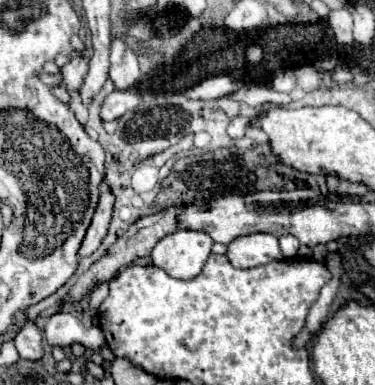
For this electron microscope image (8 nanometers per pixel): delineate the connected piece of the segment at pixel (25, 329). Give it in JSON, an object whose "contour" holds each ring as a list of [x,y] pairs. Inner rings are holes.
{"contour":[[[26,317],[22,329],[16,335],[16,349],[22,359],[26,361],[40,361],[44,357],[44,347],[42,347],[42,331],[38,325]]]}

